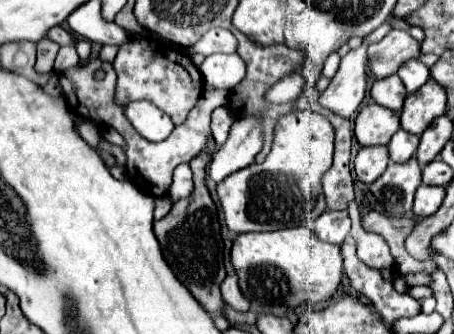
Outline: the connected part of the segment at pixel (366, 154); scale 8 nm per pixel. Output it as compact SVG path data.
M375 145L375 147L361 147L357 157L355 157L355 173L359 181L363 183L373 183L383 175L389 163L389 151L385 145Z

